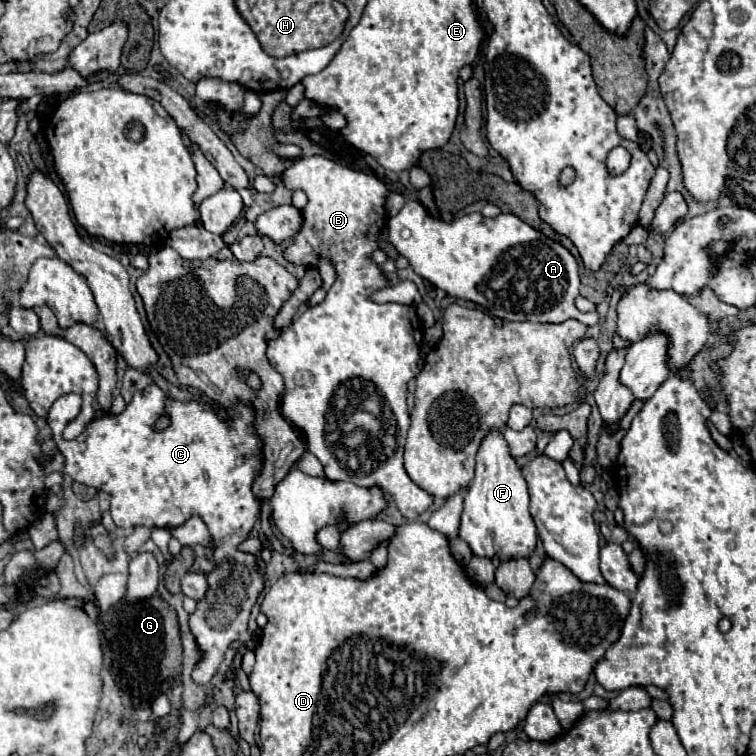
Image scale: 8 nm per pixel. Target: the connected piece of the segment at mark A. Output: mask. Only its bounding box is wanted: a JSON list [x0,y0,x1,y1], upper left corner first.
[387,200,599,326]

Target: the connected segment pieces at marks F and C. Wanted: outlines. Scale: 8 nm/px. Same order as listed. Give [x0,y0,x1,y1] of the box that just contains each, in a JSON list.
[[459,430,537,562],[47,384,263,684]]

